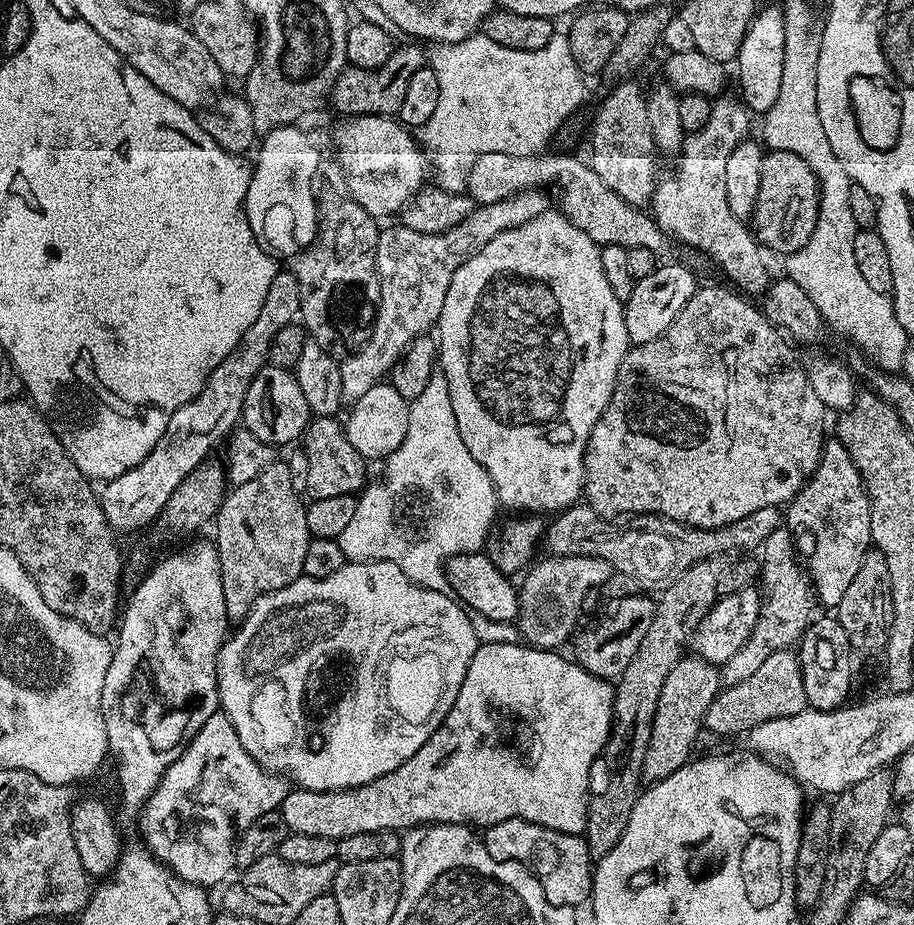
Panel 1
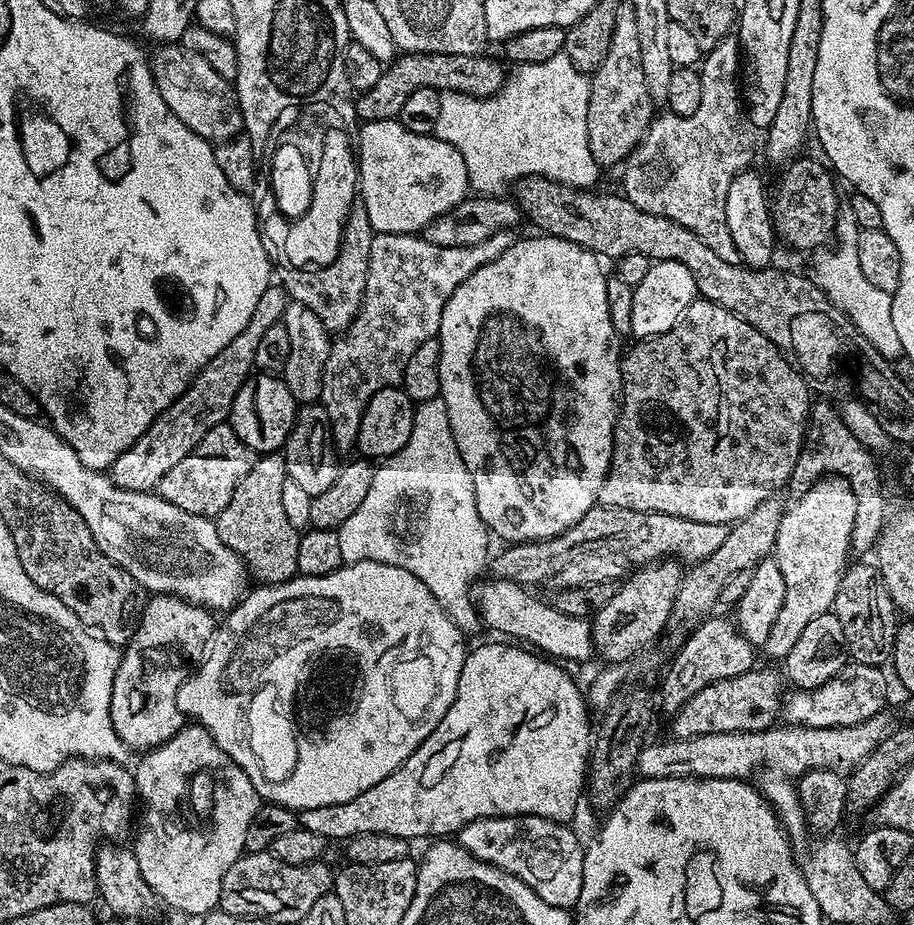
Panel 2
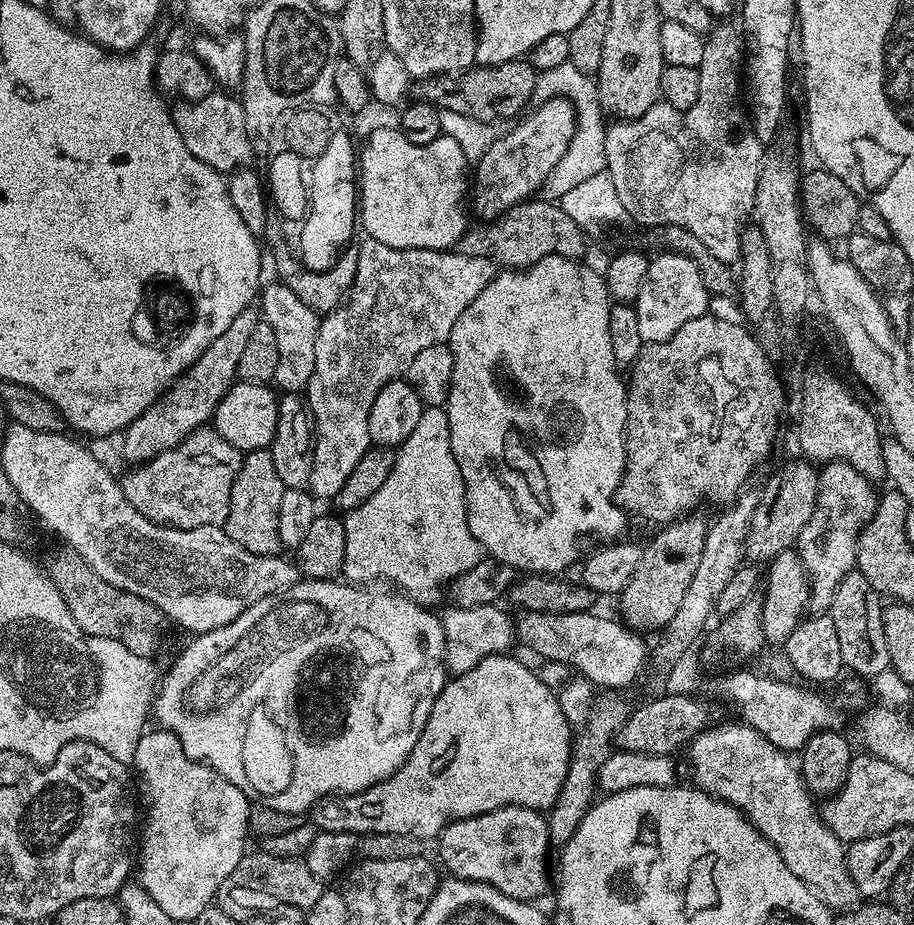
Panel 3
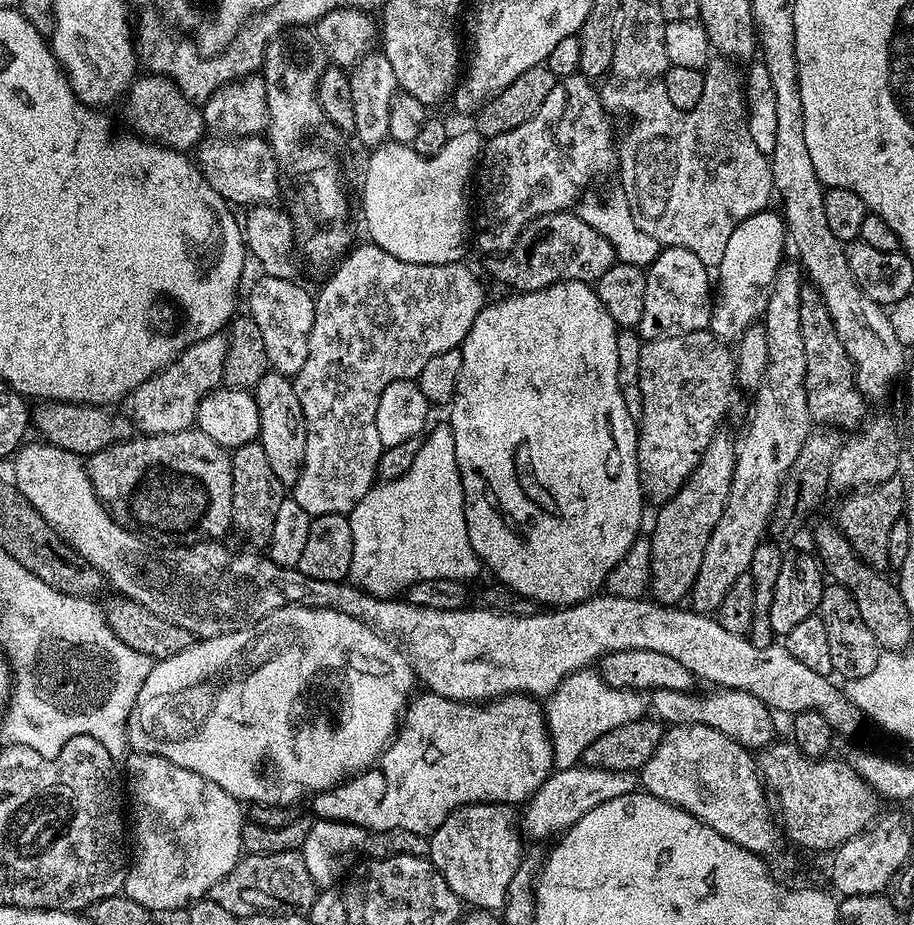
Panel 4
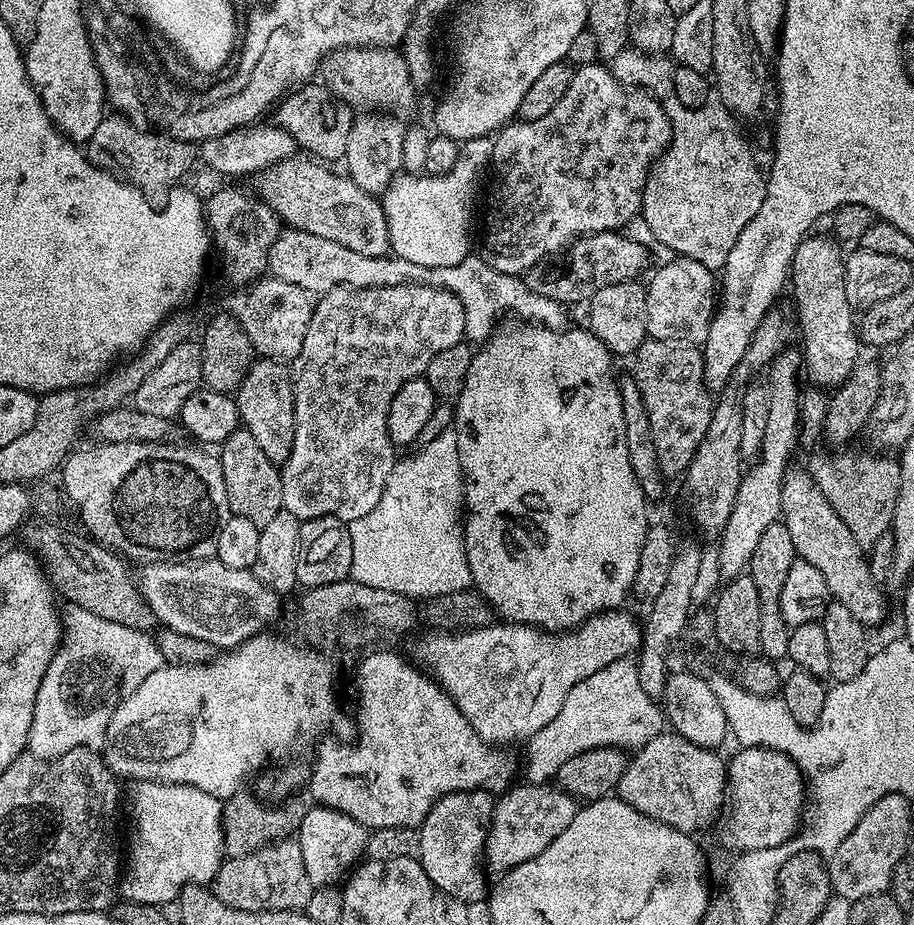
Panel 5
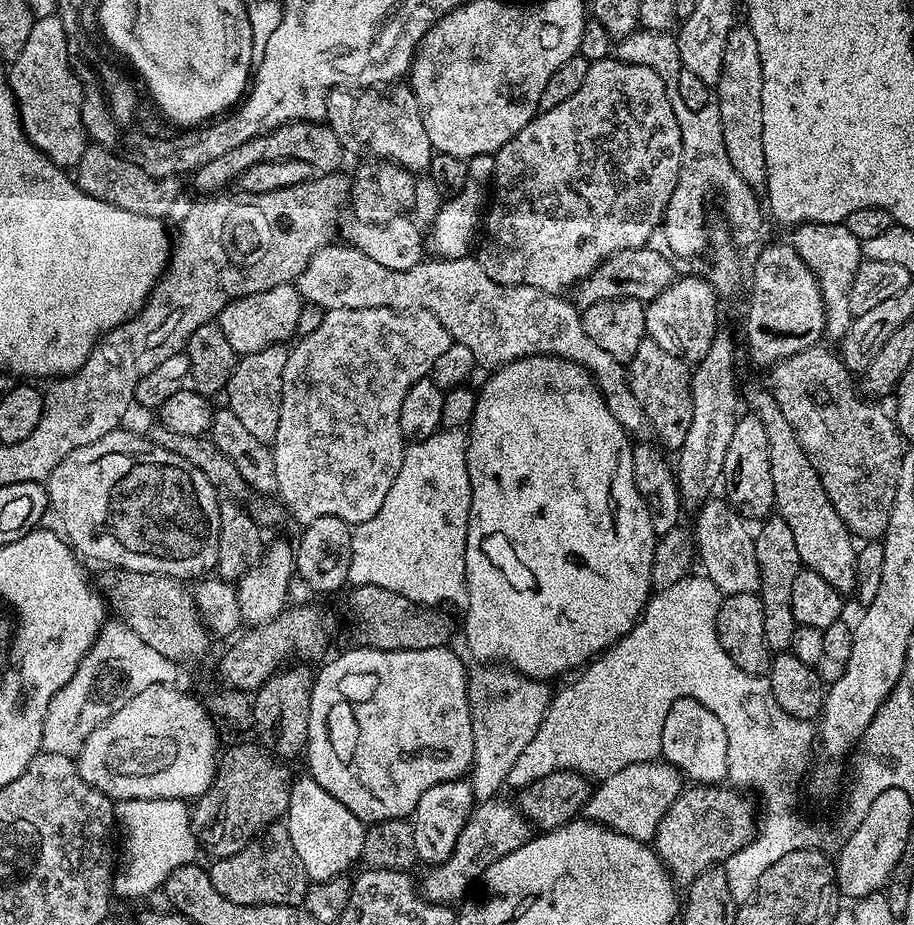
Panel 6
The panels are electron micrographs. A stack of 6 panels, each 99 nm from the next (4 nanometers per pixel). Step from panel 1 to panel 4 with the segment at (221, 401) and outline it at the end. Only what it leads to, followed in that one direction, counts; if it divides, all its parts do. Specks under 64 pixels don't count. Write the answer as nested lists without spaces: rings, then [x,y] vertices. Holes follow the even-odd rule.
[[[215,332],[210,338],[194,342],[194,346],[190,346],[177,360],[170,362],[170,366],[139,384],[130,396],[130,415],[135,427],[149,436],[174,434],[193,427],[202,398],[221,387],[229,343],[229,337],[224,332]]]

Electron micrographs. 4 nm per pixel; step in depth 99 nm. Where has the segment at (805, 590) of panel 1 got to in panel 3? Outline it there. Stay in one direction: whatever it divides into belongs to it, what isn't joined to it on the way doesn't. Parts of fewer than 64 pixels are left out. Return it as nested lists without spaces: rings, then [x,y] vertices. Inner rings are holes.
[[[832,460],[819,469],[818,498],[810,522],[802,530],[794,545],[800,553],[802,566],[808,572],[808,607],[813,613],[827,613],[832,605],[834,590],[846,573],[856,568],[856,537],[876,508],[878,492],[854,466],[841,460]]]

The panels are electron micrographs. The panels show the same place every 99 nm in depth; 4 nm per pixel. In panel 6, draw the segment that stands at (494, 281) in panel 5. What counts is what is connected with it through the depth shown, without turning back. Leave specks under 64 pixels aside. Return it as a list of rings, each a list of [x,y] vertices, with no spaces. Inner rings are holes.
[[[333,242],[314,254],[294,283],[307,303],[325,310],[394,308],[397,312],[432,312],[455,343],[470,346],[470,354],[474,354],[481,369],[495,370],[528,356],[558,356],[579,364],[591,373],[607,408],[625,432],[635,434],[647,427],[644,411],[630,390],[625,363],[595,345],[586,334],[583,315],[573,301],[534,286],[494,282],[482,270],[479,259],[471,255],[457,260],[428,258],[403,272],[386,270],[386,266],[366,258],[366,254],[347,243]]]

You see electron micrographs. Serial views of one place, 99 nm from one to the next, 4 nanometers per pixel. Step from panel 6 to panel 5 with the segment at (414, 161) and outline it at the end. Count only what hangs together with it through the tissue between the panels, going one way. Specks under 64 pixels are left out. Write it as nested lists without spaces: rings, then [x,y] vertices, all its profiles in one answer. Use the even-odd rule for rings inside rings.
[[[395,47],[341,48],[340,51],[327,55],[322,64],[322,72],[328,75],[326,77],[328,87],[353,110],[383,110],[393,117],[400,118],[403,117],[403,112],[410,111],[416,104],[418,89],[408,76],[403,51],[397,50]]]

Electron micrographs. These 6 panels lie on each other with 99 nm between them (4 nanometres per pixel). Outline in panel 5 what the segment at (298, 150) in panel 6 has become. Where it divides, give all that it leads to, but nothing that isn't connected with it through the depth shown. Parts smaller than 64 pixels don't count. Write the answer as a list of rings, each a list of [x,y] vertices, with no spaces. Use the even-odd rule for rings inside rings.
[[[320,82],[305,83],[303,86],[297,87],[291,94],[284,96],[283,99],[275,105],[274,113],[276,112],[275,123],[279,127],[285,128],[288,133],[296,139],[297,145],[301,149],[304,148],[309,157],[315,158],[320,162],[332,162],[328,160],[343,161],[346,154],[346,142],[350,142],[350,130],[352,129],[352,121],[354,119],[353,109],[349,108],[343,100],[337,98],[332,89],[328,87],[327,83]]]

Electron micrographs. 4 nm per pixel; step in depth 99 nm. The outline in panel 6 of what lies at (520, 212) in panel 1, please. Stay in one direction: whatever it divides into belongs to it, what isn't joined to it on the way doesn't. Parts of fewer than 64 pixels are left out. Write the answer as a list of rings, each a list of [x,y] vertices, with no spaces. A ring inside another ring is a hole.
[[[329,308],[325,311],[322,322],[318,322],[318,326],[310,330],[310,334],[300,336],[291,345],[286,358],[286,371],[282,374],[282,410],[278,414],[278,434],[270,447],[274,458],[274,474],[278,478],[276,492],[287,515],[291,519],[293,516],[298,522],[297,525],[314,522],[314,518],[333,516],[342,518],[349,526],[355,526],[374,518],[374,514],[382,510],[382,502],[386,502],[386,494],[390,494],[390,486],[394,486],[394,478],[398,478],[398,470],[402,470],[406,437],[399,424],[399,414],[403,399],[406,398],[412,384],[431,373],[434,362],[438,362],[441,354],[446,354],[452,343],[452,335],[432,312],[397,312],[394,308]]]

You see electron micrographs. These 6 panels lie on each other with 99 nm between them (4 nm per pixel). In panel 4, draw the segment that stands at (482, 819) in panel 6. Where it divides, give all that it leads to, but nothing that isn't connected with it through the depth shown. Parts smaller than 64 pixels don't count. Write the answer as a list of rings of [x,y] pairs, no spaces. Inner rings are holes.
[[[577,766],[553,771],[552,775],[547,776],[542,782],[539,790],[523,805],[523,831],[527,835],[529,832],[536,840],[563,834],[578,822],[578,818],[582,818],[582,814],[590,814],[594,806],[602,806],[602,802],[610,802],[610,798],[622,798],[622,794],[630,794],[637,791],[637,788],[638,776],[632,770],[623,772],[622,770]]]

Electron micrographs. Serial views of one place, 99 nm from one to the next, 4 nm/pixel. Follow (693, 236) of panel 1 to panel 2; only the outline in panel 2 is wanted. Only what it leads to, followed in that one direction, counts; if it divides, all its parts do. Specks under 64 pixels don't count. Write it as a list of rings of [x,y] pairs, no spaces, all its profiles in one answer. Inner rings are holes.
[[[735,43],[723,45],[724,64],[705,63],[699,69],[702,78],[702,103],[694,114],[674,116],[657,115],[646,130],[646,134],[638,142],[638,146],[622,161],[624,168],[623,195],[627,196],[638,210],[646,210],[655,216],[665,216],[698,234],[718,258],[726,258],[731,264],[740,263],[740,255],[734,246],[734,238],[730,238],[730,230],[726,226],[726,190],[730,190],[730,182],[749,167],[752,160],[752,135],[754,129],[748,122],[748,114],[744,110],[742,84],[738,77],[742,72],[742,53]]]

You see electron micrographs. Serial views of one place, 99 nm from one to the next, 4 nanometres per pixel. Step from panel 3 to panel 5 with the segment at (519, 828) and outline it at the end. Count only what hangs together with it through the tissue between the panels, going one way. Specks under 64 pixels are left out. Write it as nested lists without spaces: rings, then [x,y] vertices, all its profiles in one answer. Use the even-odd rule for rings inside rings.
[[[477,790],[475,792],[451,792],[446,794],[426,814],[426,818],[420,823],[420,865],[426,870],[430,882],[438,886],[446,894],[463,900],[465,904],[475,905],[475,900],[483,901],[486,896],[484,888],[484,876],[480,873],[479,864],[482,864],[484,844],[488,840],[488,827],[492,824],[492,809],[494,807],[494,796],[491,792]]]

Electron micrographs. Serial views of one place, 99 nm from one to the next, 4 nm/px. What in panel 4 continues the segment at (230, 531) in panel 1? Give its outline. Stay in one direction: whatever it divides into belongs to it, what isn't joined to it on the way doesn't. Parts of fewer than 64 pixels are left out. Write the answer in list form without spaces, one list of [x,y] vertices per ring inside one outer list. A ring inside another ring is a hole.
[[[259,442],[238,446],[232,457],[232,523],[235,531],[240,531],[252,544],[267,545],[270,533],[274,530],[274,518],[278,506],[286,498],[286,485],[278,482],[274,469],[266,459],[266,450]]]

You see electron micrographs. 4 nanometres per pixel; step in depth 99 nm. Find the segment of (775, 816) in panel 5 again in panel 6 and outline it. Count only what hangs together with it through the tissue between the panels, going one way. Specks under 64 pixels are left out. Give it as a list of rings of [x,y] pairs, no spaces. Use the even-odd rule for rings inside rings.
[[[688,786],[656,827],[654,847],[673,881],[687,886],[706,869],[723,865],[736,851],[751,843],[757,832],[758,816],[752,813],[751,802],[735,787]]]

